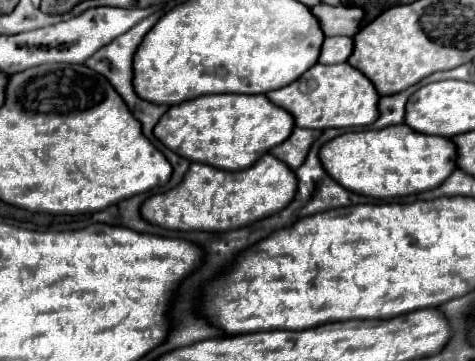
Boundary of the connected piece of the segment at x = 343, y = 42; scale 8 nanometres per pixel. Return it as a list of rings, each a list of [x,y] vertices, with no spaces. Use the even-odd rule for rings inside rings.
[[[331,36],[323,40],[319,62],[323,64],[337,64],[347,62],[347,58],[353,52],[353,40],[347,36]]]

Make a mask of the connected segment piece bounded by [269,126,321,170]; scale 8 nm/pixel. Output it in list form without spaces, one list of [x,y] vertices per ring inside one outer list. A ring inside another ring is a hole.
[[[297,126],[297,128],[293,128],[291,136],[283,144],[271,148],[269,154],[275,156],[277,160],[285,162],[291,170],[295,170],[295,168],[299,168],[299,164],[303,164],[307,152],[309,152],[309,146],[319,138],[319,134],[321,134],[319,130],[307,130],[307,128]]]

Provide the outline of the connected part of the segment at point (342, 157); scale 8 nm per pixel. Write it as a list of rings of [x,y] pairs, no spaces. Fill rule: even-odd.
[[[407,124],[383,130],[345,132],[319,150],[325,172],[349,192],[371,198],[409,196],[437,188],[455,170],[455,144],[449,138],[419,134]]]

